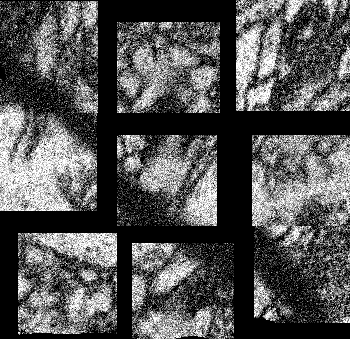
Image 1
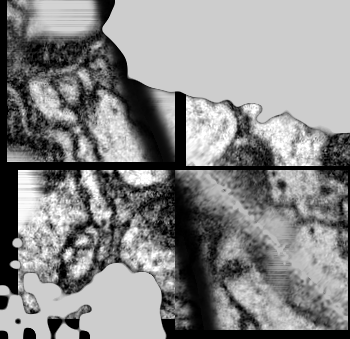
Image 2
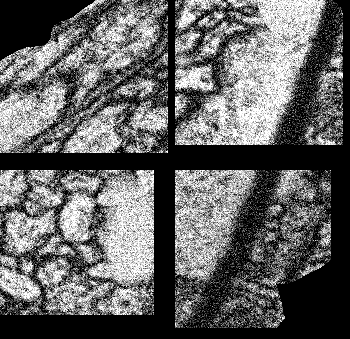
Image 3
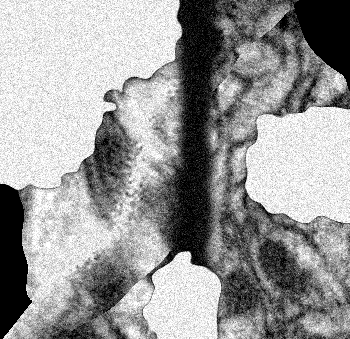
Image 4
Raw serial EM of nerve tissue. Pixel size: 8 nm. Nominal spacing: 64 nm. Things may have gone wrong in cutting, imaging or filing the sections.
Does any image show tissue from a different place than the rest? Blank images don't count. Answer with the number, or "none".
3

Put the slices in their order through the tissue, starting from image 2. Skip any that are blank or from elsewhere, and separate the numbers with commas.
2, 4, 1

